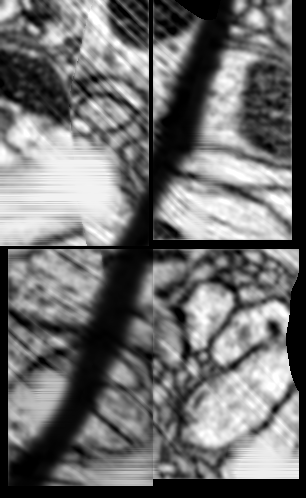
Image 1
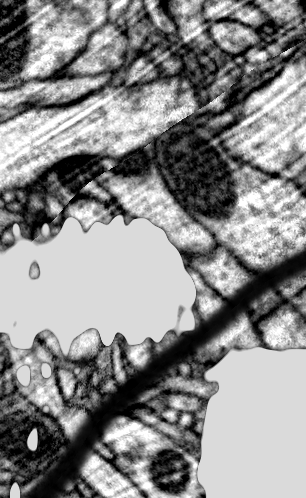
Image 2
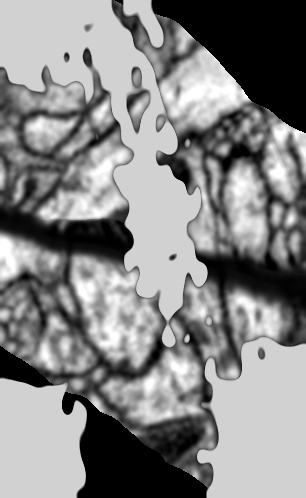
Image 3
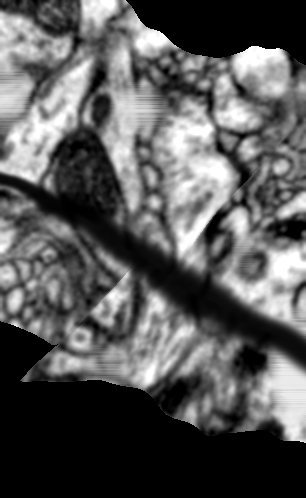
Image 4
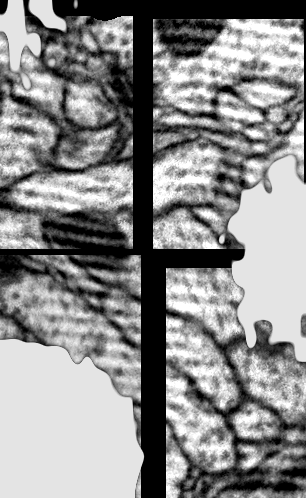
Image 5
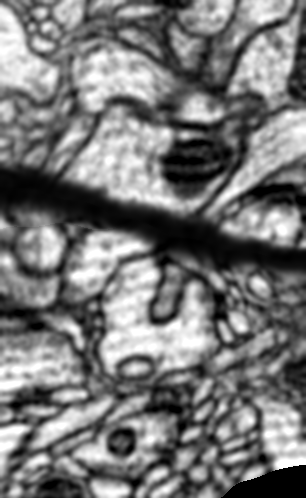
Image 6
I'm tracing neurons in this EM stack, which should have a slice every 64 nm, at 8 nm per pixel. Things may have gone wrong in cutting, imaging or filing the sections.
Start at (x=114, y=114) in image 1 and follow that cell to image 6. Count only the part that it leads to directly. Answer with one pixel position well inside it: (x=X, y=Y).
(x=71, y=11)

